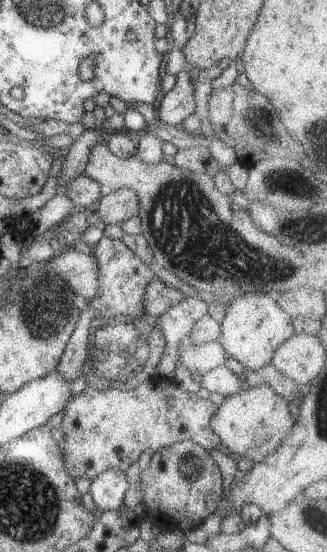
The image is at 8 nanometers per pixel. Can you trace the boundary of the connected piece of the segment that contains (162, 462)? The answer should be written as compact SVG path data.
M188 440L158 450L151 457L150 466L140 471L140 484L144 489L143 502L148 512L143 522L165 531L180 530L182 533L200 528L204 520L216 512L223 498L222 474L209 452Z

